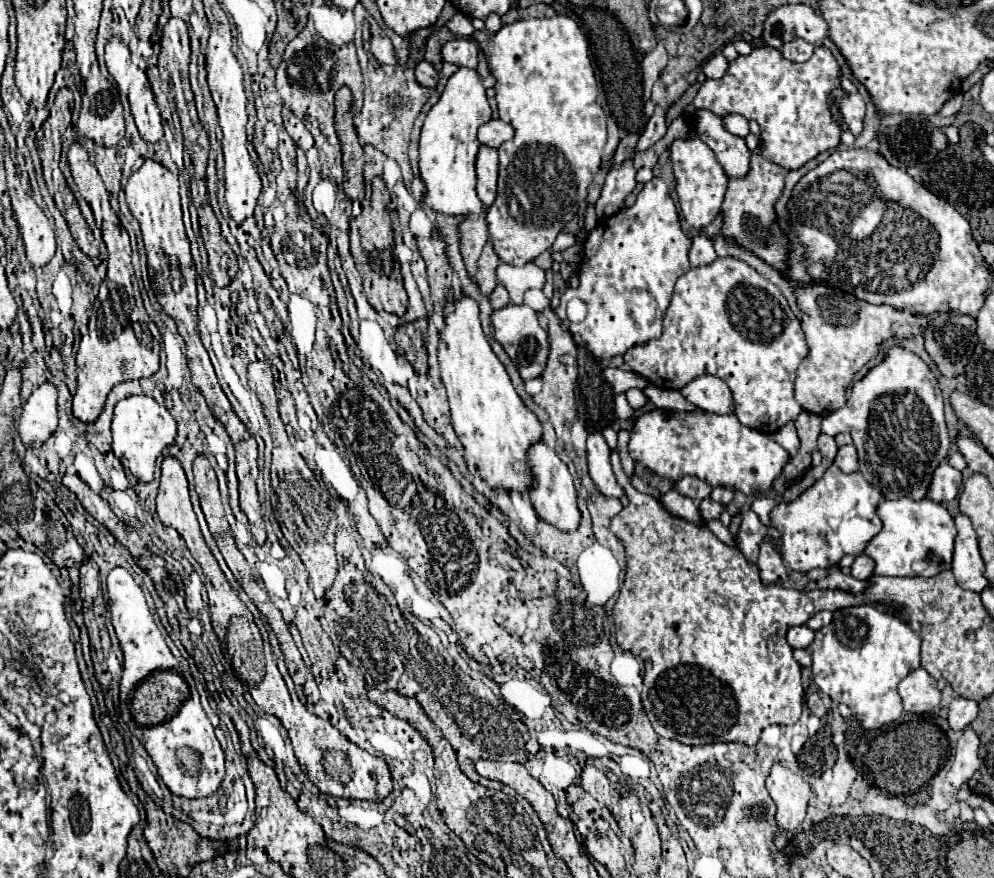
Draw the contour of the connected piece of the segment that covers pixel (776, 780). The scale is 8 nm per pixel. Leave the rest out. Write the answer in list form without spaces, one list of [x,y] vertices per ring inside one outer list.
[[[776,762],[766,778],[766,788],[778,806],[778,826],[784,830],[794,830],[800,826],[800,822],[806,818],[808,800],[812,796],[810,784],[782,762]]]

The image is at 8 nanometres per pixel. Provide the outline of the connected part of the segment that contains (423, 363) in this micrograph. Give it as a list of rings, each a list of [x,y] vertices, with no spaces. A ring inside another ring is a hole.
[[[418,318],[414,322],[406,322],[398,326],[394,340],[404,348],[406,360],[414,366],[418,374],[428,372],[428,356],[424,346],[424,332],[426,332],[426,318]]]

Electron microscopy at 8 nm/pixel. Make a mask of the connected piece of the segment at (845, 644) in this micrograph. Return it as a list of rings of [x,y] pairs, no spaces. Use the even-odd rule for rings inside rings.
[[[852,606],[836,610],[832,622],[816,632],[812,646],[808,646],[806,650],[810,652],[814,662],[812,676],[816,686],[834,702],[846,704],[866,730],[876,730],[880,726],[894,722],[902,714],[902,702],[896,686],[900,678],[904,678],[908,672],[920,666],[920,642],[920,634],[916,634],[892,612],[882,610],[878,606]]]

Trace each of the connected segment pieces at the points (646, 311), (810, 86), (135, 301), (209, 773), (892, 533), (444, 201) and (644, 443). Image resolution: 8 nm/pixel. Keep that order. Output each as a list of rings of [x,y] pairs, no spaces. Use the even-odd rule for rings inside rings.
[[[652,178],[644,184],[634,206],[622,208],[614,216],[598,220],[596,228],[590,232],[584,244],[584,260],[578,268],[580,284],[578,288],[566,288],[566,292],[560,298],[560,306],[554,310],[556,316],[560,318],[564,328],[568,328],[574,336],[580,336],[588,344],[588,348],[604,360],[612,360],[614,356],[626,354],[634,346],[642,346],[648,340],[660,338],[662,318],[670,304],[674,284],[682,274],[690,270],[688,246],[690,238],[680,228],[678,212],[670,198],[668,186],[660,178]],[[572,298],[580,298],[588,306],[588,316],[578,324],[572,324],[566,318],[566,304]]]
[[[762,46],[754,48],[750,56],[738,56],[736,62],[730,62],[724,78],[706,80],[694,98],[694,108],[710,110],[716,116],[742,114],[748,120],[756,120],[762,128],[762,156],[786,170],[798,170],[820,152],[840,144],[840,128],[832,120],[828,104],[830,92],[838,84],[838,62],[824,46],[818,46],[812,58],[802,64],[788,62],[780,50]]]
[[[74,142],[68,150],[68,164],[74,176],[74,182],[78,190],[82,192],[89,203],[94,216],[102,216],[102,237],[108,248],[108,278],[102,283],[94,302],[94,310],[88,322],[90,332],[90,344],[84,342],[76,354],[76,366],[78,366],[78,390],[72,400],[72,412],[82,422],[94,422],[106,402],[108,392],[112,386],[124,380],[138,380],[148,378],[158,370],[158,350],[160,350],[160,332],[152,318],[148,316],[142,298],[140,298],[140,286],[134,276],[134,268],[130,262],[132,250],[128,232],[120,224],[116,212],[110,208],[106,186],[96,170],[96,166],[90,162],[88,152],[80,142]]]
[[[114,568],[108,574],[108,604],[112,612],[112,624],[116,630],[116,636],[120,640],[120,648],[123,654],[122,682],[120,682],[120,714],[123,722],[130,728],[130,732],[140,740],[140,744],[150,754],[154,766],[158,768],[160,778],[168,786],[168,790],[182,798],[202,798],[218,790],[218,786],[224,780],[225,753],[220,748],[220,742],[214,734],[214,728],[202,710],[200,696],[194,688],[190,690],[188,682],[180,674],[180,662],[172,656],[170,648],[164,642],[164,636],[160,634],[152,612],[148,610],[146,598],[140,590],[140,586],[134,582],[132,574],[124,568]]]
[[[898,498],[898,500],[884,500],[878,506],[878,516],[884,522],[882,532],[870,540],[870,544],[866,546],[864,554],[870,556],[876,562],[876,570],[874,574],[880,576],[924,576],[924,578],[932,578],[944,570],[950,570],[952,566],[952,550],[954,550],[954,538],[956,538],[956,526],[954,520],[950,516],[950,512],[942,506],[936,504],[928,498],[922,500],[912,500],[912,498]]]
[[[460,68],[448,78],[446,90],[428,112],[420,134],[420,172],[426,184],[426,202],[442,214],[472,214],[482,210],[476,196],[478,128],[490,120],[490,104],[476,70]]]
[[[658,410],[642,414],[634,428],[630,430],[630,456],[644,466],[648,466],[652,472],[680,480],[684,476],[698,476],[700,480],[706,480],[712,486],[732,486],[744,494],[766,494],[772,490],[774,480],[780,476],[782,468],[788,462],[788,452],[778,446],[768,434],[762,434],[758,430],[752,430],[748,426],[742,426],[734,414],[708,414],[704,410],[698,412],[672,412],[668,418],[664,418]]]

